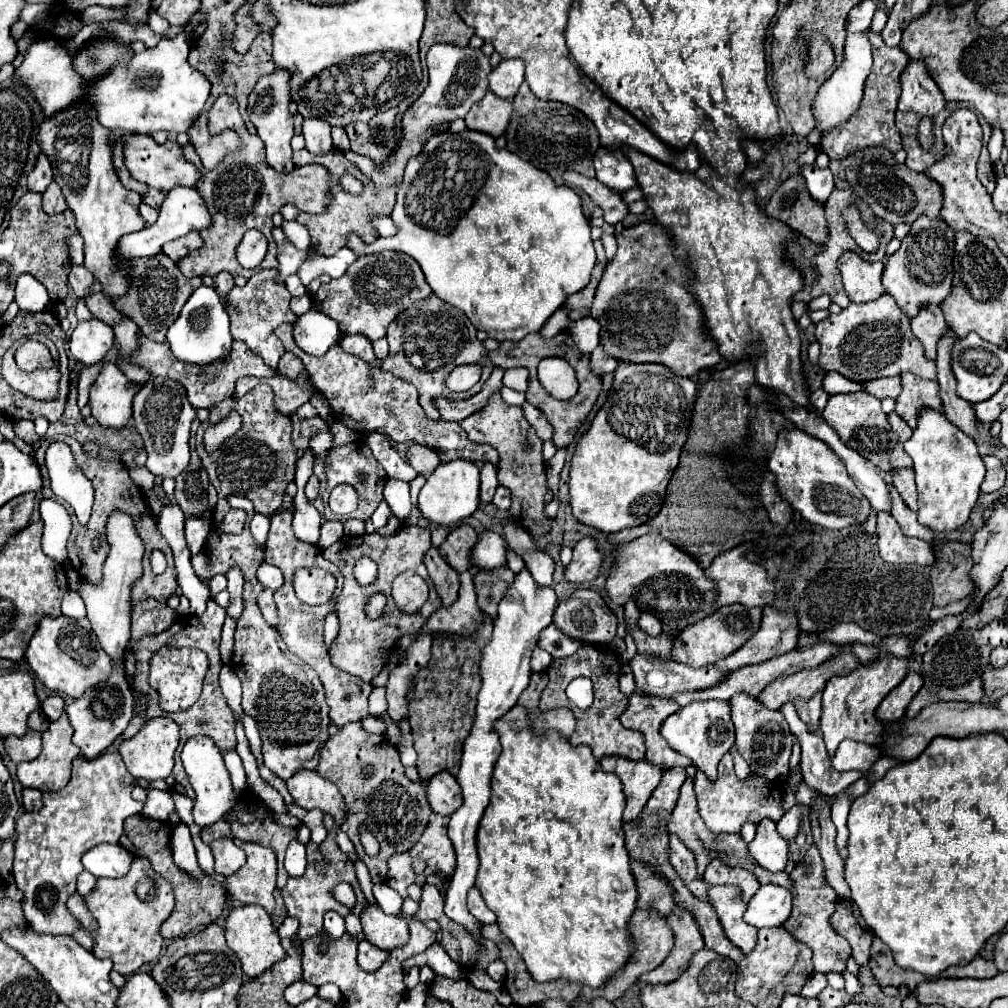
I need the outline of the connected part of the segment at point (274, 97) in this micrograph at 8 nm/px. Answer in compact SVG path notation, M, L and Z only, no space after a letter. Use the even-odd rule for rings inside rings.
M277 70L271 76L261 78L261 82L257 82L257 86L253 88L251 96L249 96L249 118L257 128L259 138L265 144L267 150L267 162L271 168L275 168L277 172L291 172L295 168L295 164L291 162L291 138L293 138L293 116L289 112L289 74L285 74L285 70Z

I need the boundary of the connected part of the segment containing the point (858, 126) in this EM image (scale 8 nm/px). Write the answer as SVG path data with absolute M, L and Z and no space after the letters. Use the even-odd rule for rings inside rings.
M867 32L871 46L873 46L873 70L865 82L865 96L863 102L857 110L857 114L853 114L853 118L849 118L845 124L841 124L841 128L825 134L821 148L823 152L829 154L831 160L837 158L845 158L851 150L859 150L865 146L885 146L887 150L891 150L893 154L897 150L901 150L901 134L895 128L895 110L897 110L897 100L901 94L901 72L905 70L905 66L909 64L909 58L899 50L899 48L889 48L883 38L875 32Z

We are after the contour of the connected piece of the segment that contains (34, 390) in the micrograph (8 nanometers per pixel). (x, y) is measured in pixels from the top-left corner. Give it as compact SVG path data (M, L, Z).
M34 334L27 336L28 339L35 339L47 346L51 352L55 364L49 370L35 370L35 372L23 372L17 368L15 364L15 354L11 360L7 360L3 356L3 378L7 380L9 386L13 386L15 390L23 392L25 396L33 398L33 400L55 400L59 394L59 356L55 344L44 334Z

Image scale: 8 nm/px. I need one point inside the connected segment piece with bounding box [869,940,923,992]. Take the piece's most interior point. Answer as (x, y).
(887, 973)

